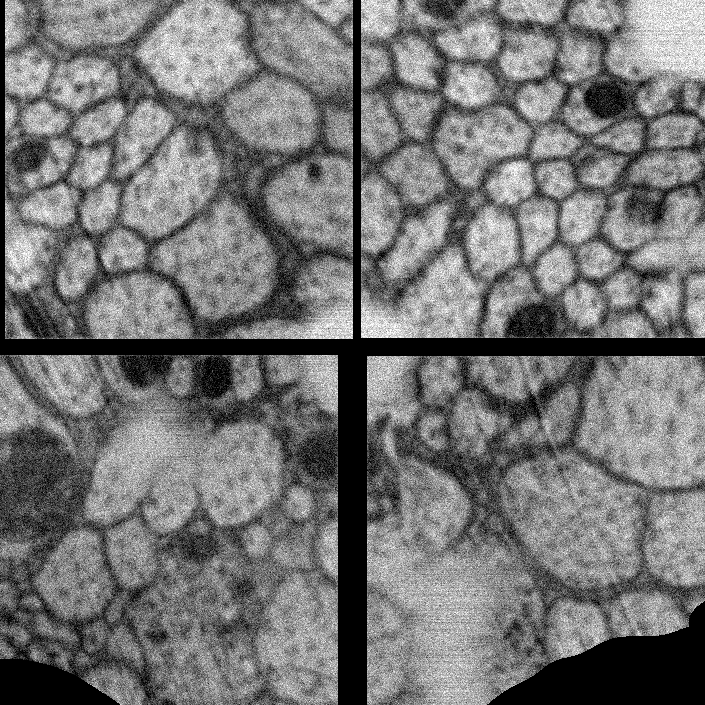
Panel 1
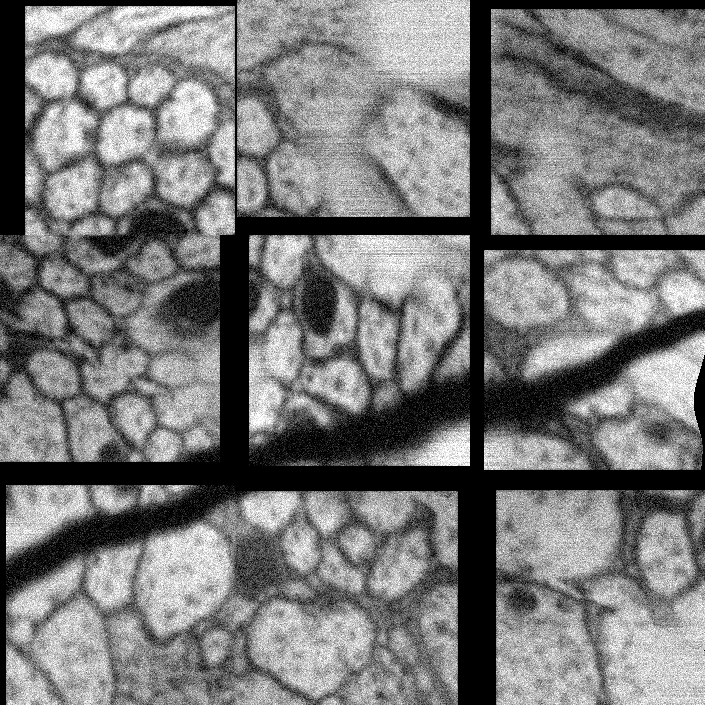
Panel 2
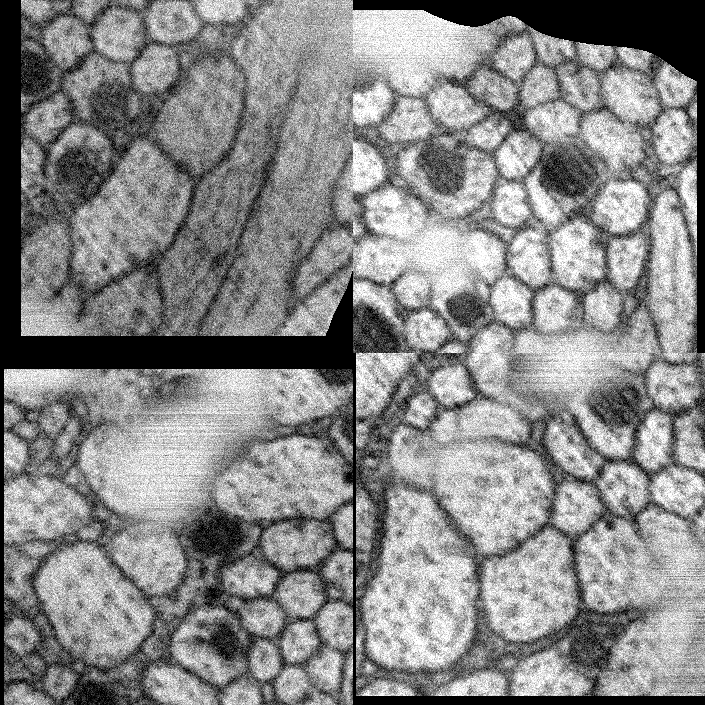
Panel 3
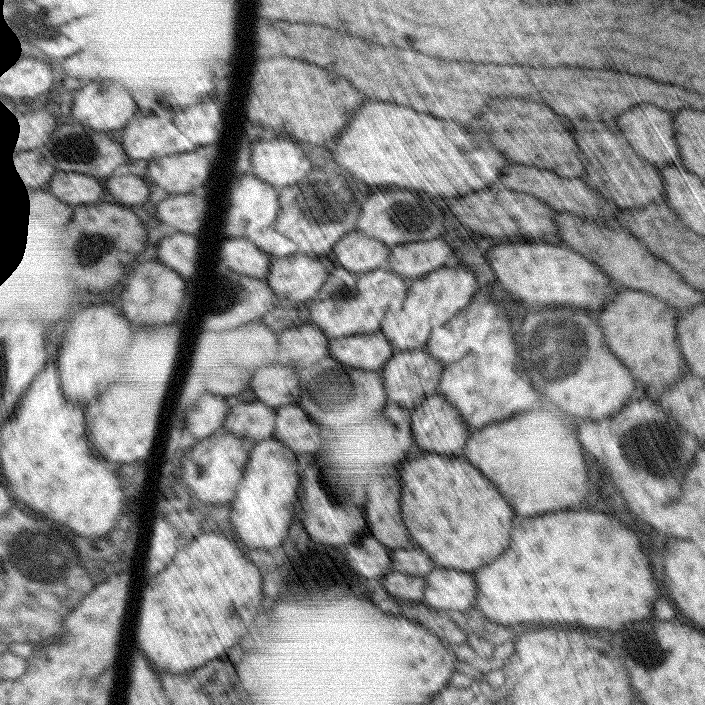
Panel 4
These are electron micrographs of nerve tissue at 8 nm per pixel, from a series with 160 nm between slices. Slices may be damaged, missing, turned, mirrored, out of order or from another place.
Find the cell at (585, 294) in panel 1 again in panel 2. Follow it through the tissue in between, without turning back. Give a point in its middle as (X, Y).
(164, 447)

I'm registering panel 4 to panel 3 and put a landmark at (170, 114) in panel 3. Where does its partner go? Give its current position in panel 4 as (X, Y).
(330, 133)

